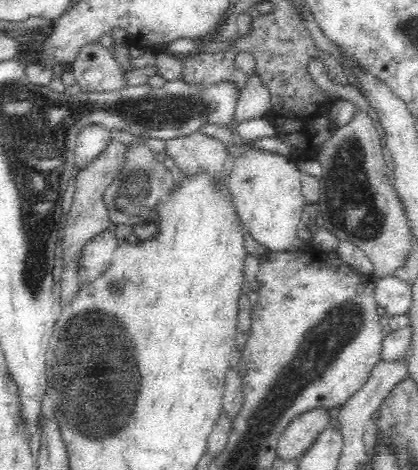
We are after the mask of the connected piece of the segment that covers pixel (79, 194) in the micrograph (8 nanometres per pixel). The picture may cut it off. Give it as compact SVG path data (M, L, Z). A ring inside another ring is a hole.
M116 139L104 149L90 165L79 170L76 178L76 189L74 192L73 203L70 210L64 214L63 228L61 230L62 248L62 274L56 277L56 281L61 286L60 304L61 306L70 305L77 297L82 287L80 278L81 268L80 259L83 256L84 246L88 244L91 238L94 238L100 231L112 227L109 219L109 212L104 202L105 190L112 184L112 181L122 173L123 166L127 165L127 150L130 146L124 145Z

